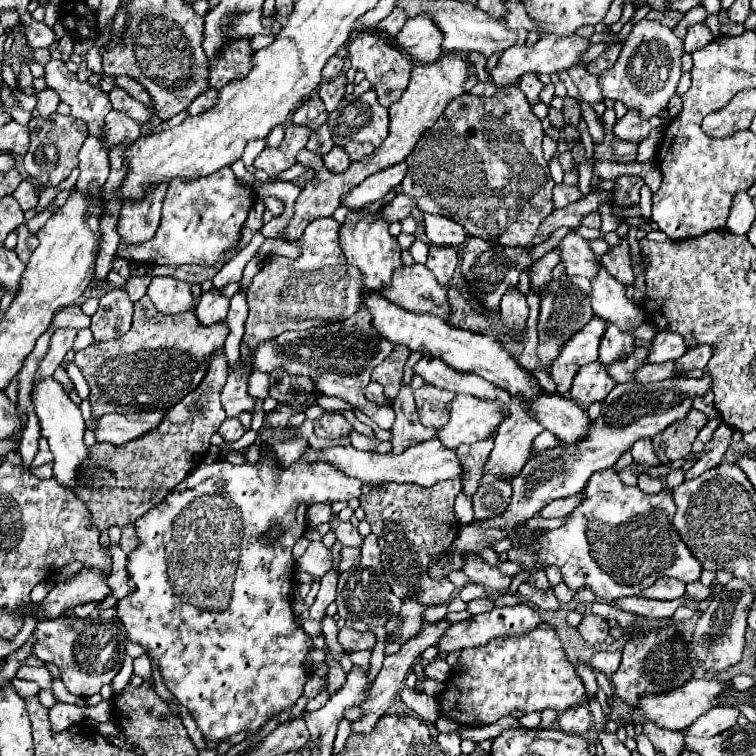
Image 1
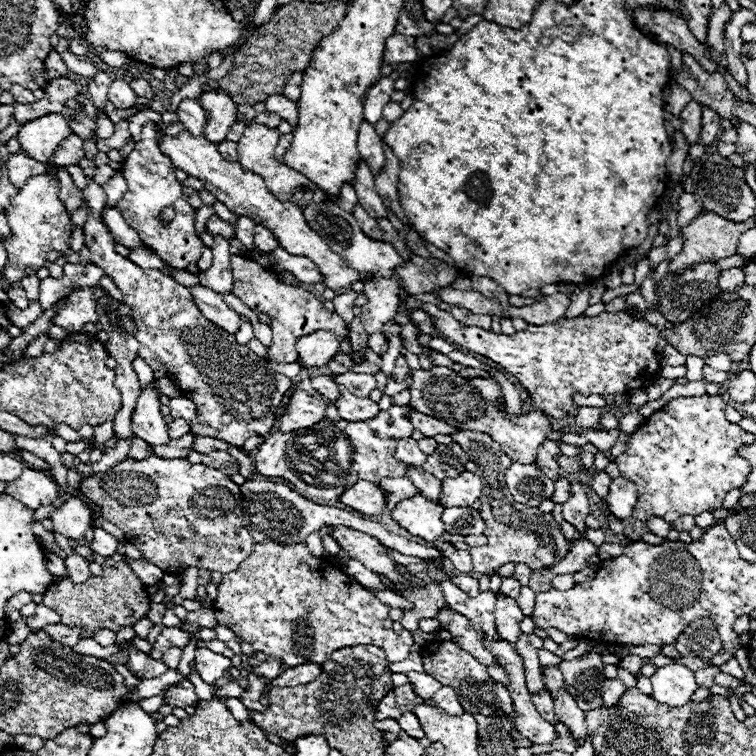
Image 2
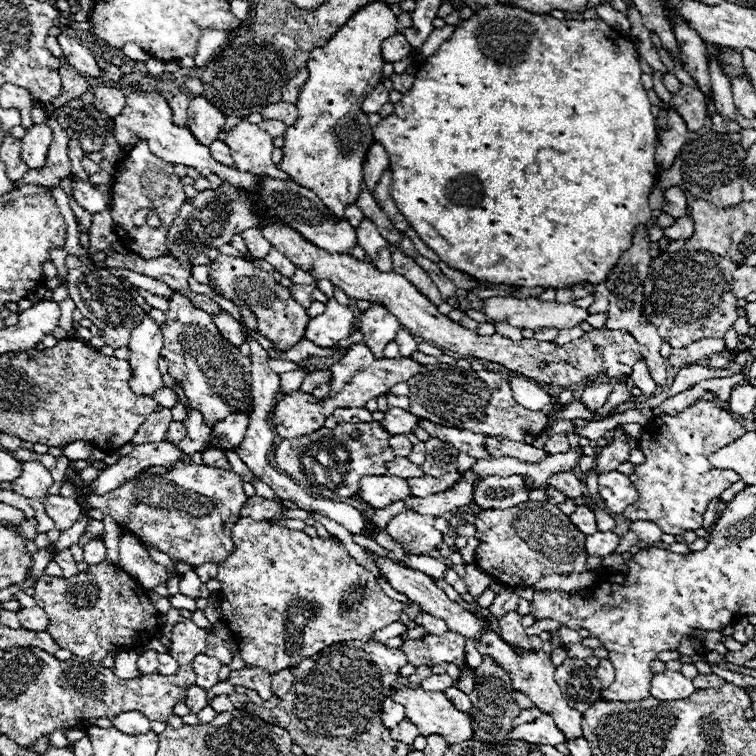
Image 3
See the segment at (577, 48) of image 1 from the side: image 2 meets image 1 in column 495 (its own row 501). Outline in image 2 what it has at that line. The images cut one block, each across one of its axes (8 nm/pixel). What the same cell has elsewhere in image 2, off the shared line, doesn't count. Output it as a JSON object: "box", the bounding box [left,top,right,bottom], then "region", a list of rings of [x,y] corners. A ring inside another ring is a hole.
{"box":[50,498,92,540],"region":[[[70,498],[64,506],[56,508],[50,516],[54,522],[54,532],[70,540],[84,538],[88,526],[92,526],[92,512],[80,498]]]}

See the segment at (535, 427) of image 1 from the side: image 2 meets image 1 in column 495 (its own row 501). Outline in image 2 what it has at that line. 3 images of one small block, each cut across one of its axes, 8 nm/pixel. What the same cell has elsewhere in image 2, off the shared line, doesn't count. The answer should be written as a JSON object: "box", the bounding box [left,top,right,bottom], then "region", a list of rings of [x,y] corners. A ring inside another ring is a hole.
{"box":[438,472,482,508],"region":[[[464,472],[458,478],[446,478],[444,484],[444,498],[438,502],[444,508],[450,506],[472,506],[482,494],[482,480],[474,472]]]}

